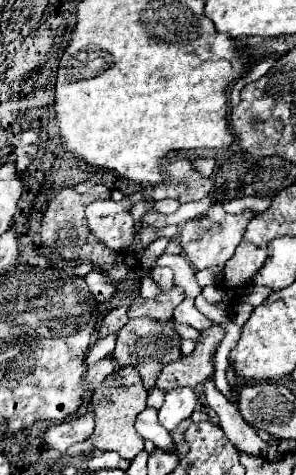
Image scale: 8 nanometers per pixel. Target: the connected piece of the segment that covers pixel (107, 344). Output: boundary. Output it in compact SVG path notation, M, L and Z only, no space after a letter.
M114 334L108 336L108 338L98 338L98 340L94 342L94 346L92 346L88 358L86 358L86 364L92 366L92 364L100 362L102 358L110 356L112 350L114 350L114 346L116 346L116 336L114 336Z

